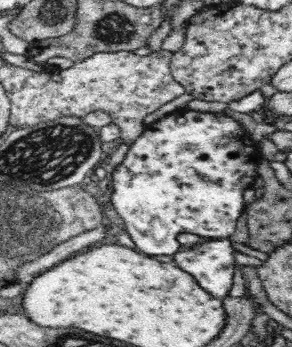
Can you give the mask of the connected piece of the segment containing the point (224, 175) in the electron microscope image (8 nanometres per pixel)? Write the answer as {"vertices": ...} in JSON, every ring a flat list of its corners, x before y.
{"vertices":[[178,109,175,112,167,114,156,122,146,126,143,135,133,141,133,145,129,147,128,153,124,162,113,171,113,193,111,201,116,208,117,213,124,221,124,225,129,232,135,247,149,257,159,257,159,255,175,255,181,249,180,243,176,240,177,234,197,234,204,240,218,240,227,238,235,231,238,217,241,217,245,199,245,189,249,189,259,176,259,165,261,165,261,151,259,146,254,144,254,141,249,138,245,130,232,118,221,113,197,112,192,110]]}

